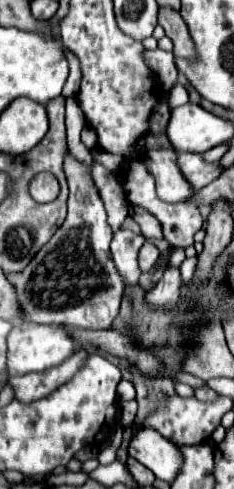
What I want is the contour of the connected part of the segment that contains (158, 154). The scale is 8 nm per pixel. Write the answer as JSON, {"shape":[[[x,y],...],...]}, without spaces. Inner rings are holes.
{"shape":[[[150,151],[146,153],[146,163],[156,177],[156,195],[164,203],[186,203],[194,197],[196,189],[182,175],[176,153],[172,151]]]}

